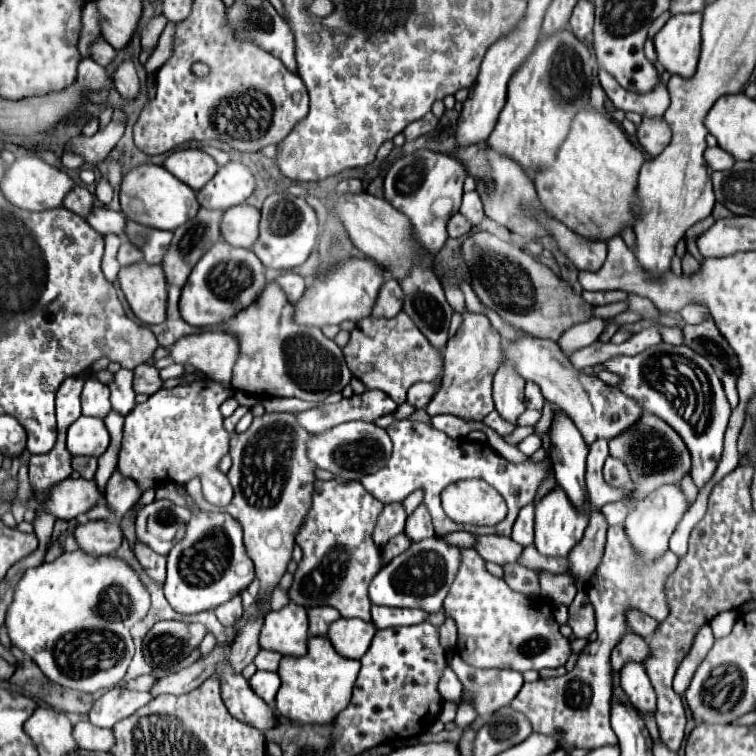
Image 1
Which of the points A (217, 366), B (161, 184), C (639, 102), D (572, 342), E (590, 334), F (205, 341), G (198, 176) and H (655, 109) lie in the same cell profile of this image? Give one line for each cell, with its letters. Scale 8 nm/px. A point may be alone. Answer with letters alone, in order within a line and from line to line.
A F
B
C H
D E
G

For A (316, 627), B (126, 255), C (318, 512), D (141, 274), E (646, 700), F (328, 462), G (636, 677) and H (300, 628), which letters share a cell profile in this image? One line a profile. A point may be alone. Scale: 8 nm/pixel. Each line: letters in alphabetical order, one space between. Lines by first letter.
A
B
C
D
E G
F
H

